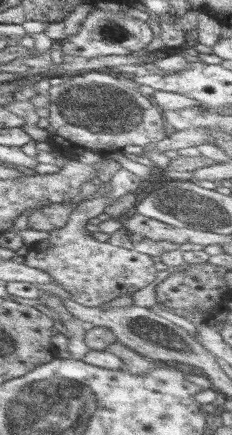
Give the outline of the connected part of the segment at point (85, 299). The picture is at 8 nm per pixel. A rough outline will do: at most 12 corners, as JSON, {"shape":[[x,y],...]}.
{"shape":[[81,200],[62,228],[29,247],[80,306],[141,290],[149,256],[98,242],[88,220],[114,200]]}

